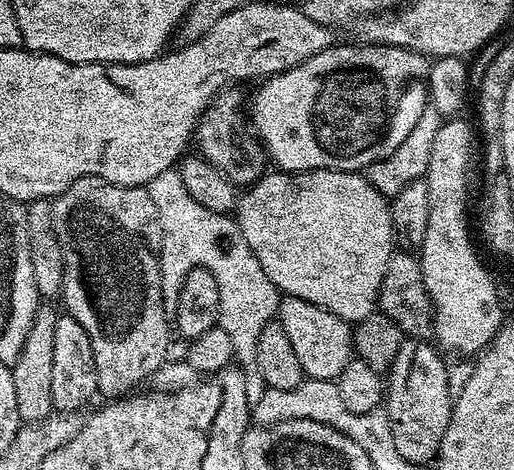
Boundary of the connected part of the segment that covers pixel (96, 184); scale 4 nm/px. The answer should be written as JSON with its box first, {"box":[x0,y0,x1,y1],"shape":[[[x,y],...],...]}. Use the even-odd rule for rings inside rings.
{"box":[52,178,170,400],"shape":[[[79,178],[74,184],[70,184],[70,188],[66,188],[66,192],[62,192],[56,199],[52,202],[52,215],[54,216],[54,236],[58,236],[58,244],[62,248],[62,260],[64,261],[64,292],[62,295],[62,303],[67,313],[74,320],[78,320],[78,324],[82,324],[82,328],[86,328],[86,332],[90,336],[90,348],[94,348],[94,368],[96,369],[96,388],[101,395],[105,394],[105,399],[116,400],[121,396],[127,395],[129,392],[135,391],[136,386],[139,382],[144,382],[160,365],[164,362],[164,357],[168,354],[168,330],[170,334],[170,318],[164,315],[164,290],[160,287],[160,262],[156,259],[156,254],[152,251],[152,242],[154,246],[154,235],[157,233],[157,224],[156,224],[156,214],[154,203],[150,198],[150,192],[147,188],[142,186],[119,186],[118,184],[110,184],[106,180],[101,178]]]}

